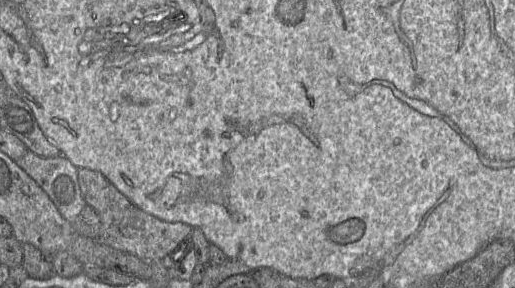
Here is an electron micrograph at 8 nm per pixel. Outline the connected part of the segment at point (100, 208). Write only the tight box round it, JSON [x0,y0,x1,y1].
[78,168,193,261]

